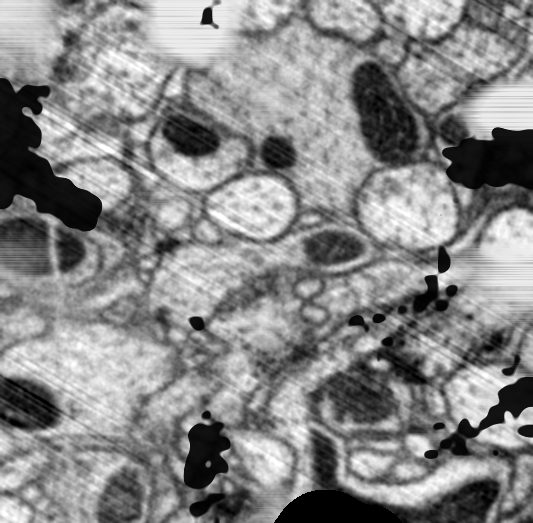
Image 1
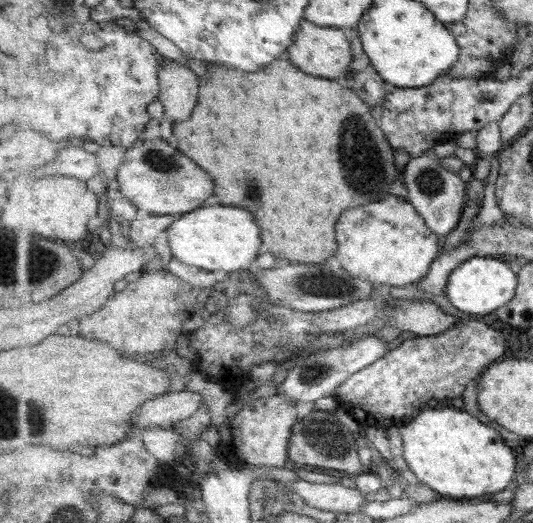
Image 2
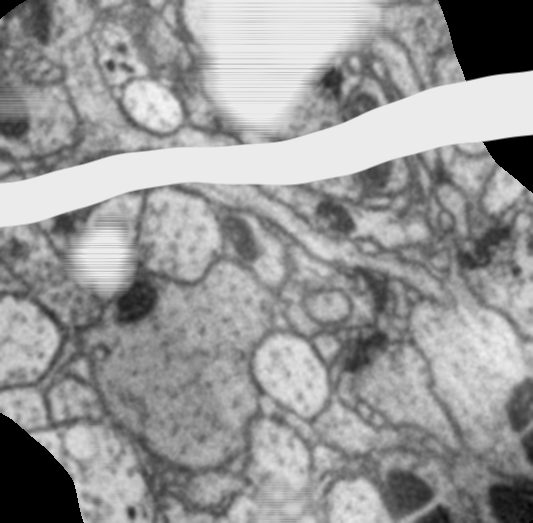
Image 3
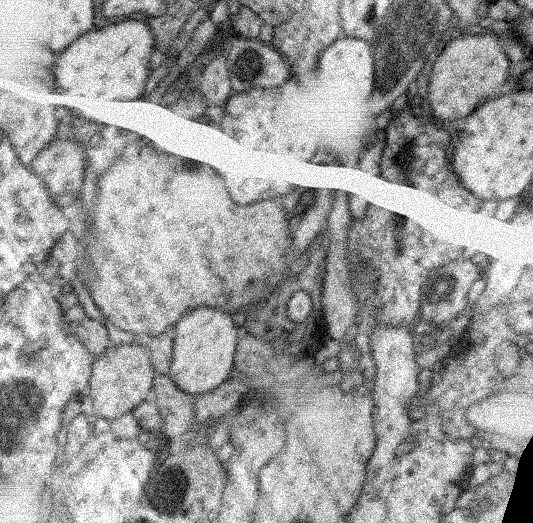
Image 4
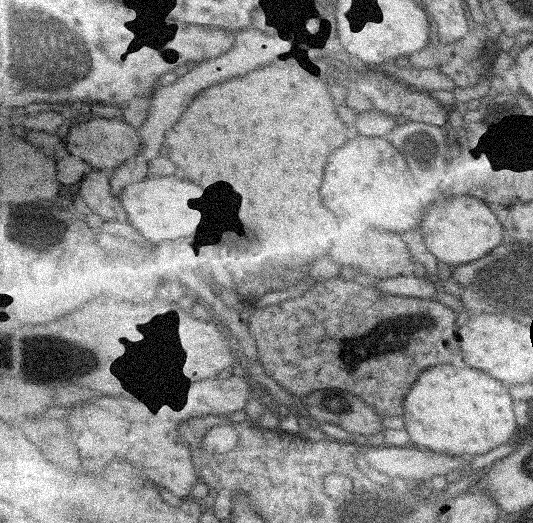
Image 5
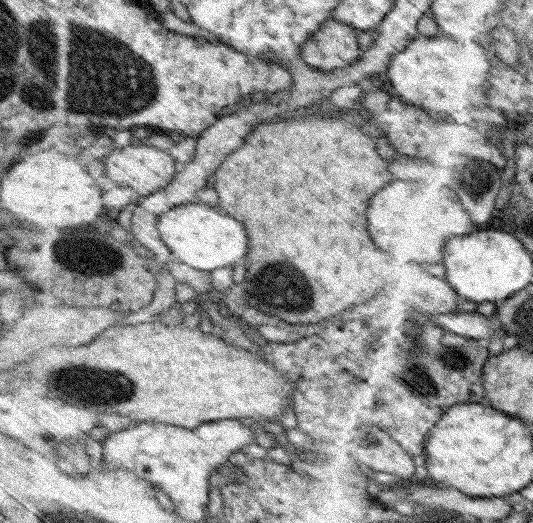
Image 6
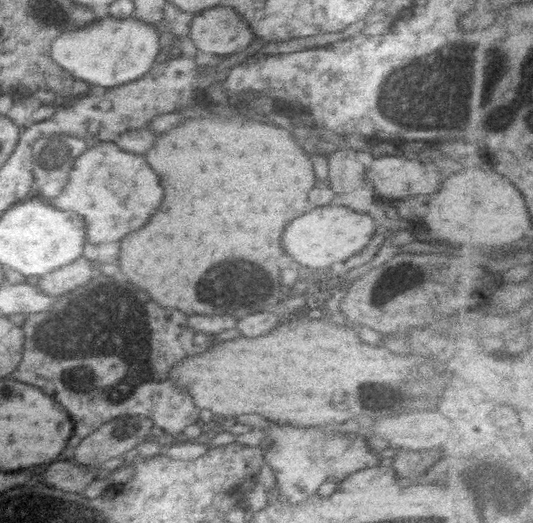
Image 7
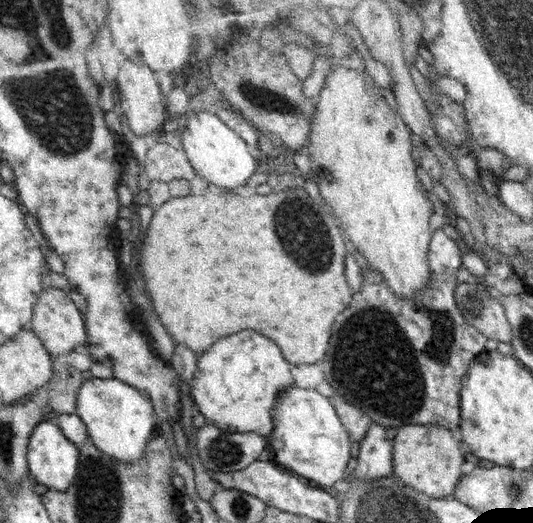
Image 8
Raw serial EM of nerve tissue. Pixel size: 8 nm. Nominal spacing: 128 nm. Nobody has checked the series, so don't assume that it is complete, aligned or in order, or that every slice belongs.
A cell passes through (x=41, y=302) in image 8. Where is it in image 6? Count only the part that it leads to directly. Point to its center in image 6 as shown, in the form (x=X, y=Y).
(x=339, y=44)

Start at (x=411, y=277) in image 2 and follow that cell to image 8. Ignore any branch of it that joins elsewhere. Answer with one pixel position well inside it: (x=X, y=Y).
(x=238, y=382)

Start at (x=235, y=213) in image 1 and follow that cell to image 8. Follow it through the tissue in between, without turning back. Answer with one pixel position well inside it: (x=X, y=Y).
(x=216, y=152)

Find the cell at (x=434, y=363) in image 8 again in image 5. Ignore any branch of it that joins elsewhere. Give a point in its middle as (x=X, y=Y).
(x=339, y=336)

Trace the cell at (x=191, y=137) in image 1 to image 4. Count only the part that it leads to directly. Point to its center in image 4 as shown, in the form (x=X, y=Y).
(x=123, y=375)

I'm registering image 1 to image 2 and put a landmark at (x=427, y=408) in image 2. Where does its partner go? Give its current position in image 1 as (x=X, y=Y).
(x=468, y=363)

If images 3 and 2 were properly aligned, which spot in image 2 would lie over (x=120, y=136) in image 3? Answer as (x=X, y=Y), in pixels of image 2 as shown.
(x=470, y=237)

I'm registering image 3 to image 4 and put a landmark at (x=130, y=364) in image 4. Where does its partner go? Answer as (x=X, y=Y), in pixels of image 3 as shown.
(x=278, y=455)

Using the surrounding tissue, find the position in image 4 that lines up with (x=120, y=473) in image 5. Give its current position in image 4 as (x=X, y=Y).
(x=429, y=515)

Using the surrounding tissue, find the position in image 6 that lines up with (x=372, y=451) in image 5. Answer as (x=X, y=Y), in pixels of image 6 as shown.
(x=390, y=484)

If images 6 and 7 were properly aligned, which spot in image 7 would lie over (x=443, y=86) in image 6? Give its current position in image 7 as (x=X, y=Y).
(x=101, y=55)

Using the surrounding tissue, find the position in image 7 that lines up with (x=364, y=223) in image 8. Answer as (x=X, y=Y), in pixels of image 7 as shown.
(x=230, y=353)

